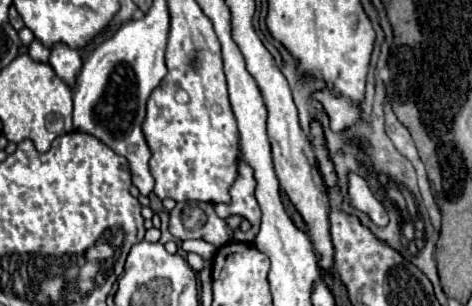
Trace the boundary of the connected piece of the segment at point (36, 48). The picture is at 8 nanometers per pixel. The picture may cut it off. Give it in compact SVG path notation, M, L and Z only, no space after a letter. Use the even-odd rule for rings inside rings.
M33 40L29 44L29 54L33 60L39 60L39 62L47 62L49 60L49 48L43 46L39 40Z

